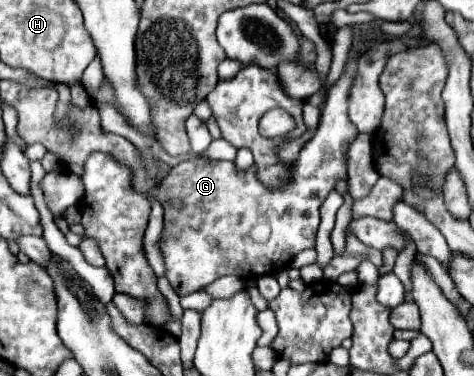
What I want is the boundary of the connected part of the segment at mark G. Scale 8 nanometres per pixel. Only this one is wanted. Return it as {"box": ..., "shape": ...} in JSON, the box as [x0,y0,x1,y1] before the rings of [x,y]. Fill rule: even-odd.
{"box":[155,47,365,297],"shape":[[[357,47],[357,51],[351,53],[343,75],[329,89],[319,119],[321,125],[291,165],[291,185],[267,189],[257,179],[255,167],[237,173],[231,161],[191,159],[173,167],[163,179],[161,189],[155,189],[155,197],[165,207],[165,225],[159,237],[165,277],[179,297],[223,275],[253,279],[265,273],[277,273],[285,269],[299,251],[315,247],[321,221],[319,207],[335,189],[337,179],[347,179],[345,151],[357,137],[357,129],[347,117],[347,91],[355,79],[357,55],[363,51],[365,47]],[[175,201],[183,203],[179,211],[175,209]]]}

